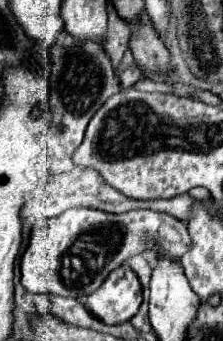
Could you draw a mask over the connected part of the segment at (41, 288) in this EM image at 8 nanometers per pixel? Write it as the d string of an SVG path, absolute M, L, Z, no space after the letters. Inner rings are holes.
M68 209L58 217L34 223L28 249L22 255L22 285L30 293L54 293L78 299L96 291L128 257L144 253L152 245L160 245L170 257L180 259L192 247L186 223L148 209L120 215L94 209Z

